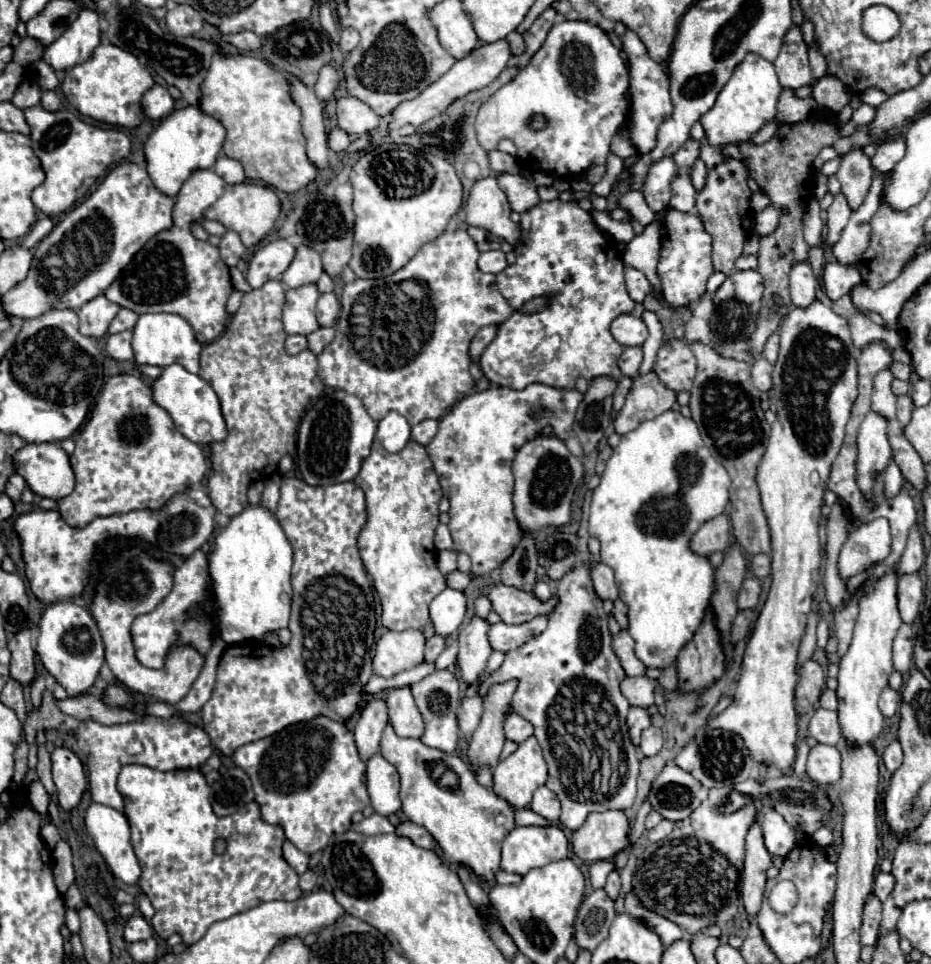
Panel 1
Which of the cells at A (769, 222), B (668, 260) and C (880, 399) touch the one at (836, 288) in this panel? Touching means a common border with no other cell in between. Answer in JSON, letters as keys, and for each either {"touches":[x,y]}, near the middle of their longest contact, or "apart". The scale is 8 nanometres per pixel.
{"A":"apart","B":"apart","C":"apart"}

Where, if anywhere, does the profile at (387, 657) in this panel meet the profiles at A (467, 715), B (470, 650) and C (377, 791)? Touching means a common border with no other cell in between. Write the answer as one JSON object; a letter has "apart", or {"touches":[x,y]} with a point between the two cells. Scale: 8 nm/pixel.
{"A":"apart","B":"apart","C":"apart"}

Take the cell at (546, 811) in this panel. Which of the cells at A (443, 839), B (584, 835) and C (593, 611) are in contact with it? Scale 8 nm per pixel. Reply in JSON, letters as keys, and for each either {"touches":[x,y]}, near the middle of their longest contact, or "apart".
{"A":"apart","B":"apart","C":{"touches":[557,798]}}

